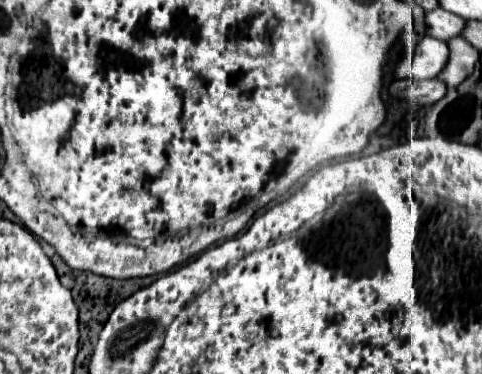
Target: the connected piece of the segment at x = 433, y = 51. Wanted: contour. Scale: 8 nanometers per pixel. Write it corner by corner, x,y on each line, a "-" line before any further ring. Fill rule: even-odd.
425,36
421,42
417,42
415,52
411,52
411,68
407,68
405,60
397,60
393,66
393,74
397,78
413,78
413,80
435,78
441,72
443,64
447,62
447,56
449,56
447,42

